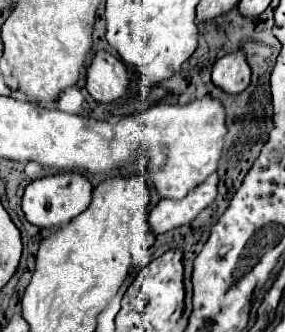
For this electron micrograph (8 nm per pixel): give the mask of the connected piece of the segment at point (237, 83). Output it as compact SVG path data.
M235 52L219 58L213 64L213 84L227 94L241 94L251 82L251 68L245 54Z

